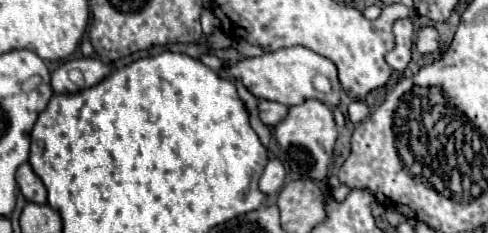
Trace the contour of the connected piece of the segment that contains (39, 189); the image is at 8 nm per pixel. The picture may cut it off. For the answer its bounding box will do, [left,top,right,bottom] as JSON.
[16,163,46,205]

